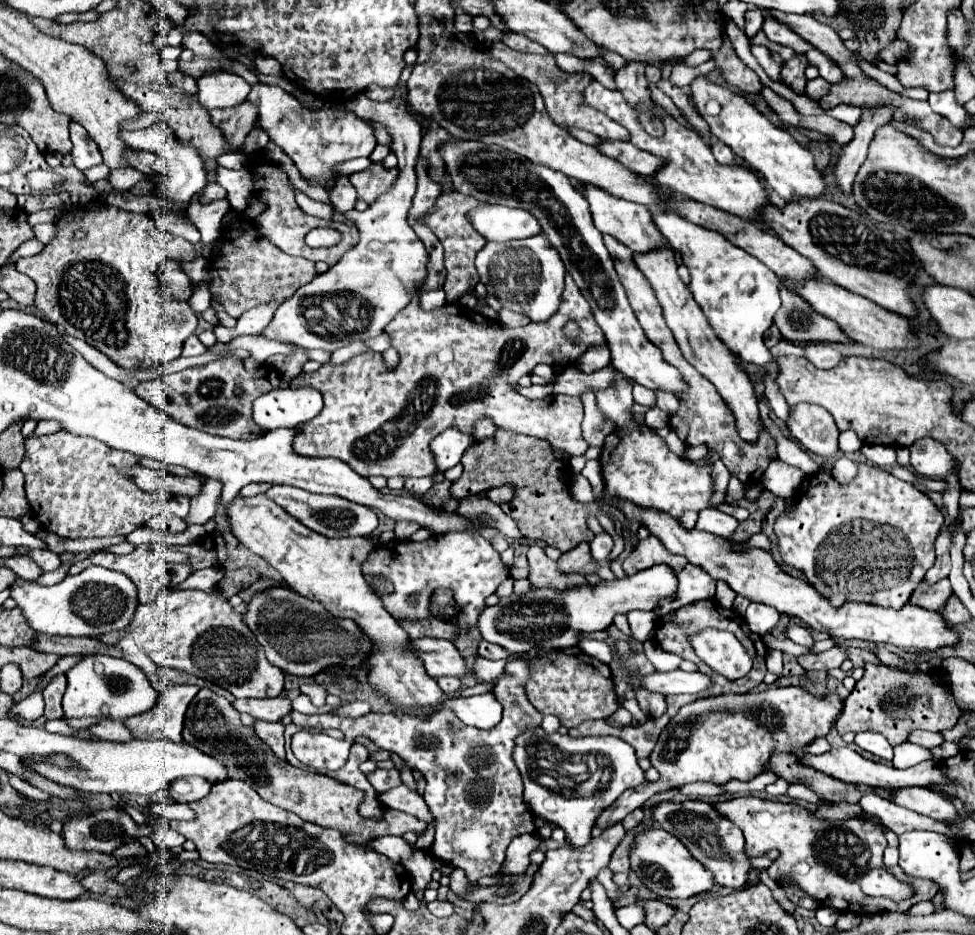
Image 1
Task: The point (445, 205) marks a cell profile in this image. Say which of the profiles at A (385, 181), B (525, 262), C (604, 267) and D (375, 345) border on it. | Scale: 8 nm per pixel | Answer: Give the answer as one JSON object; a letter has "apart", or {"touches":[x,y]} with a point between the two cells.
{"A":"apart","B":{"touches":[475,264]},"C":{"touches":[470,196]},"D":"apart"}

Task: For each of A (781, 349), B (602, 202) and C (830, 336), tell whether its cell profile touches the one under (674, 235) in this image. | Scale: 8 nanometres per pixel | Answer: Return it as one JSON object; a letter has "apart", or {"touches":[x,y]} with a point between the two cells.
{"A":{"touches":[771,354]},"B":{"touches":[659,230]},"C":{"touches":[780,303]}}

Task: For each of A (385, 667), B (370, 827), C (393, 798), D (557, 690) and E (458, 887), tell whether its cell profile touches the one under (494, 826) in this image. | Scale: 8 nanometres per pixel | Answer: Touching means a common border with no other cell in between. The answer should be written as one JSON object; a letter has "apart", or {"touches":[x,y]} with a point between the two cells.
{"A":{"touches":[405,710]},"B":{"touches":[317,771]},"C":{"touches":[427,807]},"D":{"touches":[524,691]},"E":{"touches":[466,878]}}

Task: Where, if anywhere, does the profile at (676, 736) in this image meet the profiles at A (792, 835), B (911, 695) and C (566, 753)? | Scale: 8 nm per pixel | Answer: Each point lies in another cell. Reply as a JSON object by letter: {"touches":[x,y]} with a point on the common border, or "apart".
{"A":"apart","B":{"touches":[840,713]},"C":{"touches":[617,798]}}

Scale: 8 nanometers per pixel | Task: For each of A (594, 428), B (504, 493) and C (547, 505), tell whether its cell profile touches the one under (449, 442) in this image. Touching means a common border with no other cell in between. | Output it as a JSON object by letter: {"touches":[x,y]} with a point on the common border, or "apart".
{"A":"apart","B":"apart","C":{"touches":[466,449]}}

